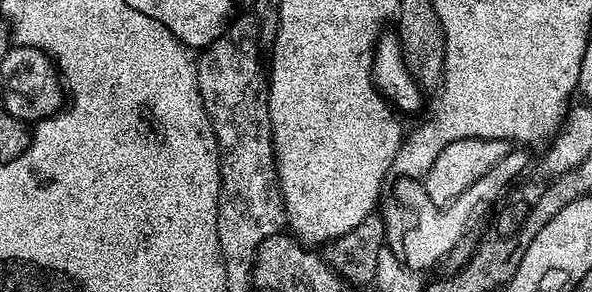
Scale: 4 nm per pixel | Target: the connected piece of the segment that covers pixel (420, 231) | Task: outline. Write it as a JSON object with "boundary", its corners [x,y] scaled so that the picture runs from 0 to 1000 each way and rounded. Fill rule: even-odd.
{"boundary":[[[861,531],[846,541],[797,637],[770,675],[753,709],[740,709],[725,685],[721,658],[708,620],[689,610],[676,613],[666,664],[671,685],[703,740],[703,767],[696,771],[679,808],[679,856],[676,870],[681,894],[699,928],[720,932],[730,914],[758,880],[762,860],[772,853],[774,822],[782,808],[797,740],[809,719],[811,705],[838,688],[848,675],[865,637],[870,610],[861,596]]]}

